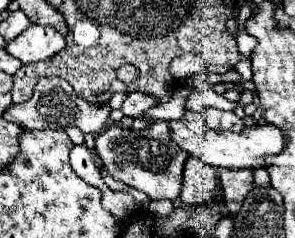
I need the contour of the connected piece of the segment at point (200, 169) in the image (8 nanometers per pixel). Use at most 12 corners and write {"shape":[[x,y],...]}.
{"shape":[[187,158],[181,202],[197,206],[213,198],[217,170]]}

